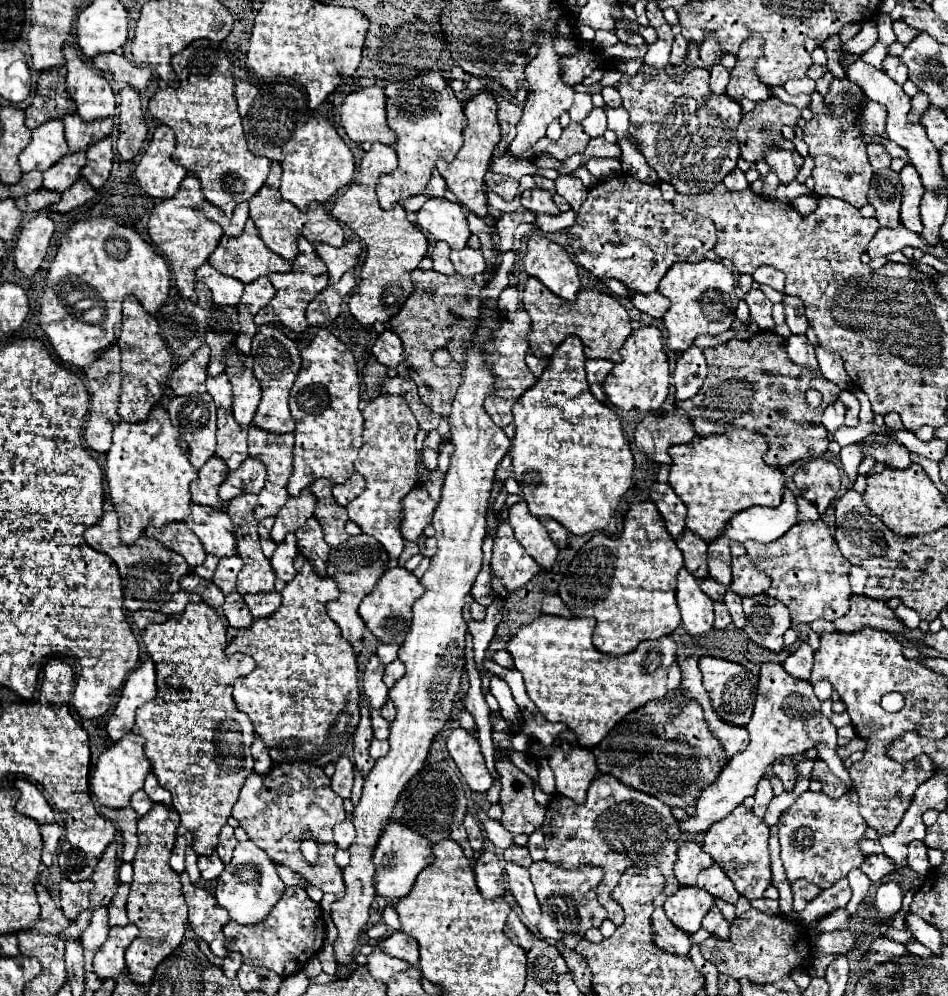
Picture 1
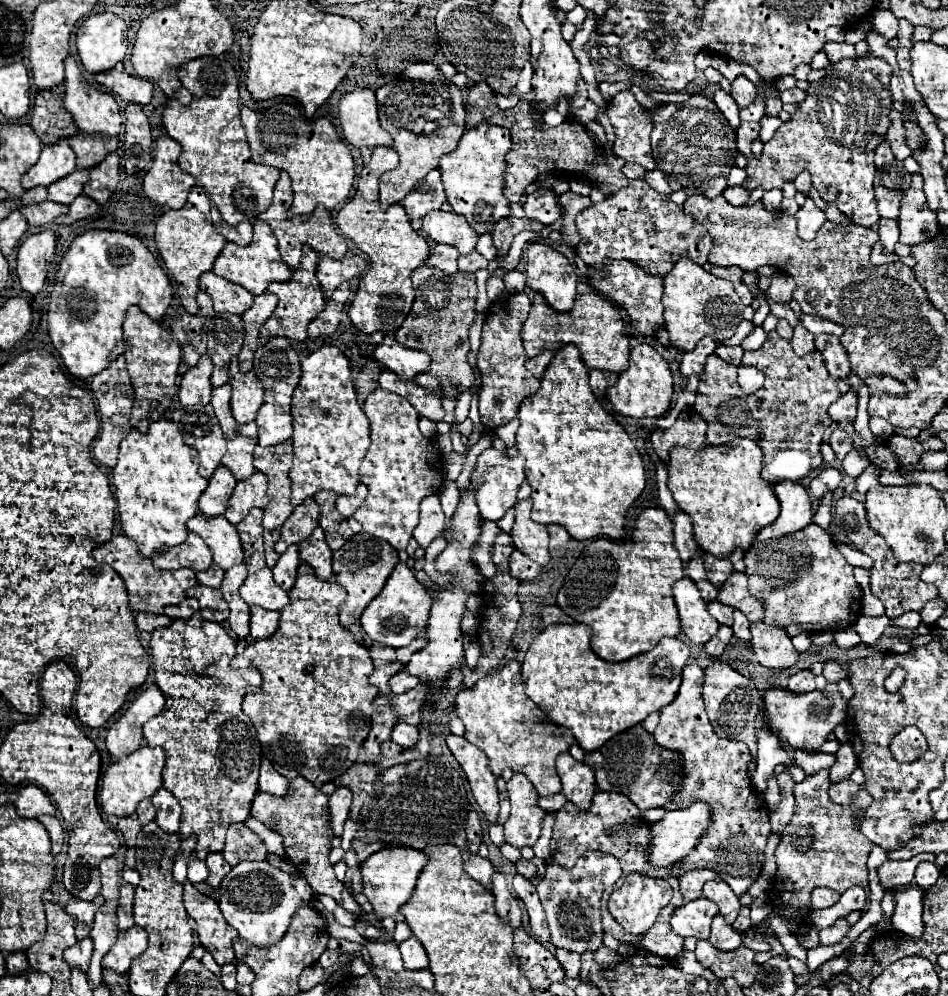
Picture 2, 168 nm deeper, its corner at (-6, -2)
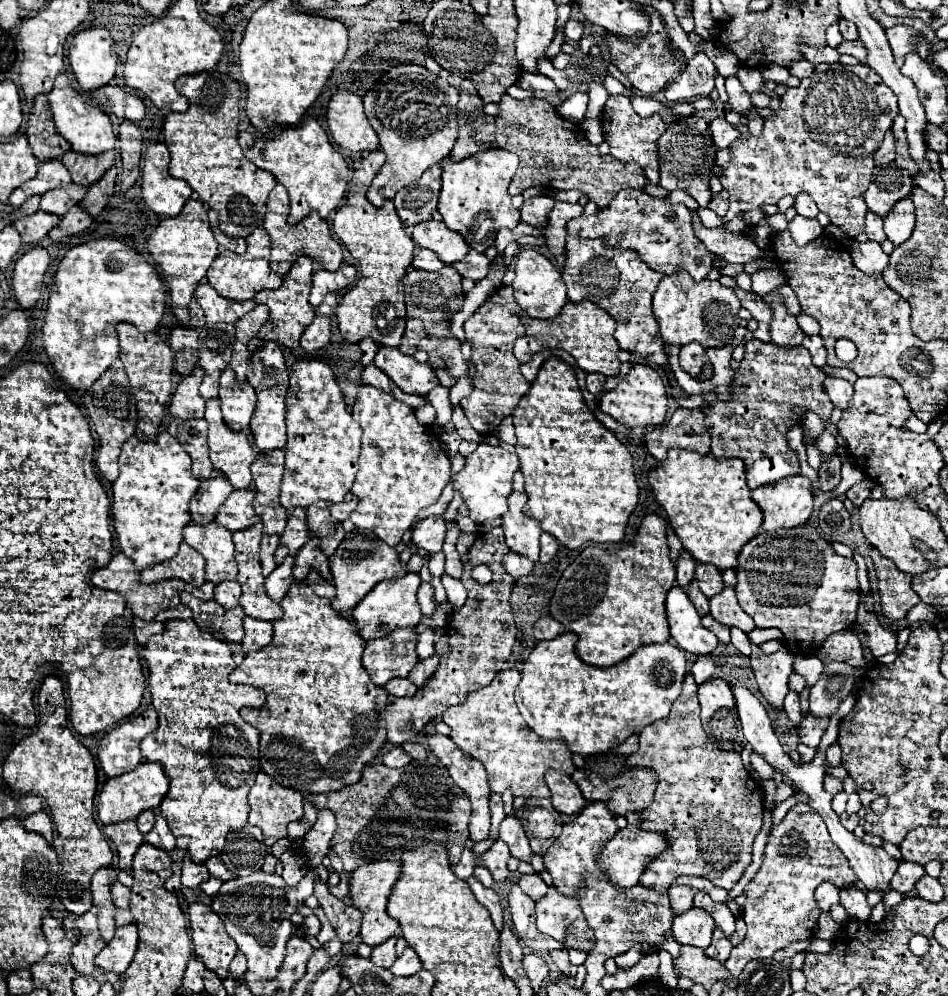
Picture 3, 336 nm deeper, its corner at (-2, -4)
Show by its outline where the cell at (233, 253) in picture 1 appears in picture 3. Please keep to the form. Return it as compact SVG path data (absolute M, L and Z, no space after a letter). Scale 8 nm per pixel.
M259 227L257 231L253 231L247 237L247 251L243 255L237 255L233 251L221 251L217 255L217 259L213 261L213 265L207 271L207 281L215 287L215 291L219 295L223 295L227 299L235 299L235 301L253 299L255 293L261 289L277 289L277 287L281 287L283 277L271 271L269 253L271 253L269 235L263 227Z

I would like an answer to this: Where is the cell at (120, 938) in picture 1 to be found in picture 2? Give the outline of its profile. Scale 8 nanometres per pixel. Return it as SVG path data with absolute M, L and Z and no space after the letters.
M131 927L127 931L119 931L117 943L103 957L103 967L113 969L117 973L127 973L131 963L147 949L147 933L141 927Z

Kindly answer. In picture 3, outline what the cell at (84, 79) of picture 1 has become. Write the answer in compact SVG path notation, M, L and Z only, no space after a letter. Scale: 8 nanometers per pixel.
M65 73L57 75L53 91L47 95L47 99L51 105L55 127L71 143L71 149L79 153L87 153L87 155L97 155L97 153L105 153L117 147L117 137L113 133L113 123L109 115L103 113L97 105L89 103L87 97L73 87L71 79Z

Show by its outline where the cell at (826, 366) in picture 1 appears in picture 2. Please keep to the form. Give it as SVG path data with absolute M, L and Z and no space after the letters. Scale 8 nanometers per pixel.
M817 335L815 347L823 355L825 365L829 369L829 373L833 373L833 377L849 377L849 373L851 373L849 359L835 335Z

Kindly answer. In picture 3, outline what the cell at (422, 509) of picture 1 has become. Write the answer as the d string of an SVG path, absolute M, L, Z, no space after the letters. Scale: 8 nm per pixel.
M435 515L421 519L411 531L411 541L417 547L423 547L431 553L441 551L443 539L445 539L445 521L441 517L435 517Z

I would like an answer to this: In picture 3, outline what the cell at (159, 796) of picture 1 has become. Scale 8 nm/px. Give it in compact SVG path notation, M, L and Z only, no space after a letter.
M159 807L153 809L153 813L155 813L155 825L153 825L153 831L145 837L145 841L151 843L151 845L155 845L155 847L161 847L165 851L175 849L175 837L171 835L171 829L167 825L167 819L161 817Z

